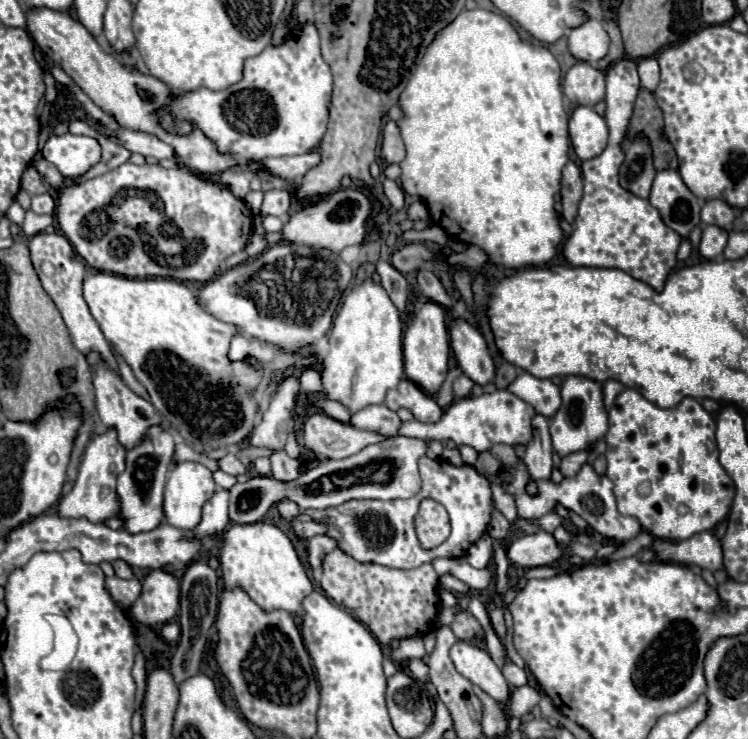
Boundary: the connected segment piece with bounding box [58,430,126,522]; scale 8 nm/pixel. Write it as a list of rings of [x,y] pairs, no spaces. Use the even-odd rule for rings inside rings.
[[[106,430],[90,440],[84,452],[84,460],[78,470],[78,478],[70,494],[62,496],[58,504],[58,516],[62,518],[86,518],[90,522],[104,522],[116,516],[116,476],[124,470],[126,450],[118,444],[116,432]]]

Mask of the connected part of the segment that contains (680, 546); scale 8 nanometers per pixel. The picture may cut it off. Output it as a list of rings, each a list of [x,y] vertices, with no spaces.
[[[702,532],[682,542],[654,540],[652,550],[656,552],[660,560],[678,562],[678,564],[694,564],[710,572],[722,568],[722,548],[714,532]]]

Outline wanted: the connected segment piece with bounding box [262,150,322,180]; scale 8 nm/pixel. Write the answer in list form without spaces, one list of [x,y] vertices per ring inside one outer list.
[[[312,150],[308,154],[300,156],[284,156],[284,158],[272,158],[272,160],[262,160],[270,172],[276,172],[276,176],[284,180],[302,180],[302,176],[318,166],[322,162],[322,156],[318,150]]]

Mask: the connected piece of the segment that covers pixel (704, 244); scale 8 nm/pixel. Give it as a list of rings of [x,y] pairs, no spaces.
[[[710,224],[710,226],[704,226],[704,230],[702,230],[702,240],[700,240],[698,250],[704,258],[716,260],[722,256],[726,242],[728,242],[728,232],[720,226]]]

